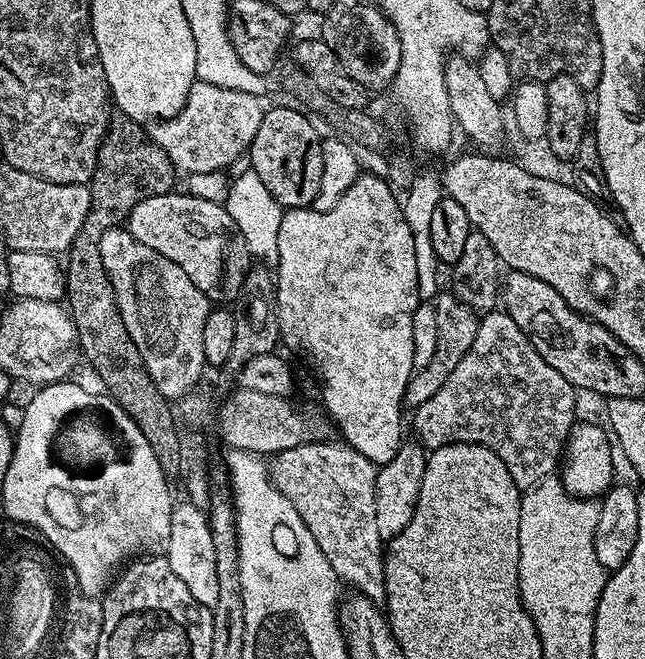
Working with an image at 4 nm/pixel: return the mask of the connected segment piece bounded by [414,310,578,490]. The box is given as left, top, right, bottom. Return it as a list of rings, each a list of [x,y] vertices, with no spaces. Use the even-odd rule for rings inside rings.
[[[493,310],[480,316],[478,334],[474,334],[474,346],[466,350],[466,358],[454,366],[454,374],[446,378],[442,390],[434,398],[426,398],[414,409],[416,416],[415,439],[425,449],[447,448],[449,446],[479,446],[489,448],[510,470],[510,478],[522,490],[538,486],[547,476],[557,471],[562,460],[564,445],[568,442],[568,433],[577,419],[577,389],[573,388],[538,350],[518,330],[518,322],[510,318],[503,310]]]

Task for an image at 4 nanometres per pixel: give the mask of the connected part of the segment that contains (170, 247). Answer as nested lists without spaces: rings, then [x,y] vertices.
[[[187,194],[176,195],[155,196],[138,202],[126,217],[128,233],[144,246],[150,246],[150,250],[158,250],[162,258],[178,262],[178,266],[186,270],[190,282],[194,282],[194,286],[198,286],[209,300],[235,301],[248,269],[254,264],[248,251],[248,241],[234,226],[225,205]]]

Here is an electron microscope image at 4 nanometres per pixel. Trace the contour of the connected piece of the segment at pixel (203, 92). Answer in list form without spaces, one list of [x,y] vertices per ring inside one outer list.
[[[195,80],[190,86],[190,94],[178,110],[169,120],[157,120],[151,125],[150,135],[152,141],[170,158],[177,173],[206,174],[207,172],[223,172],[231,169],[231,164],[239,156],[247,153],[248,147],[254,142],[254,134],[258,134],[258,126],[262,126],[262,118],[266,111],[265,101],[254,94],[246,94],[242,90],[226,90],[226,86],[214,86],[214,82],[202,82]]]

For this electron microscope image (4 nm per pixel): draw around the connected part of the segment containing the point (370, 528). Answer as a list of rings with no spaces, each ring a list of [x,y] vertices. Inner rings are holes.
[[[337,442],[302,444],[282,450],[270,460],[272,484],[302,514],[306,530],[314,534],[314,542],[322,546],[326,562],[334,570],[337,581],[356,587],[359,595],[373,602],[384,598],[385,541],[378,534],[376,509],[377,465],[350,445]]]

